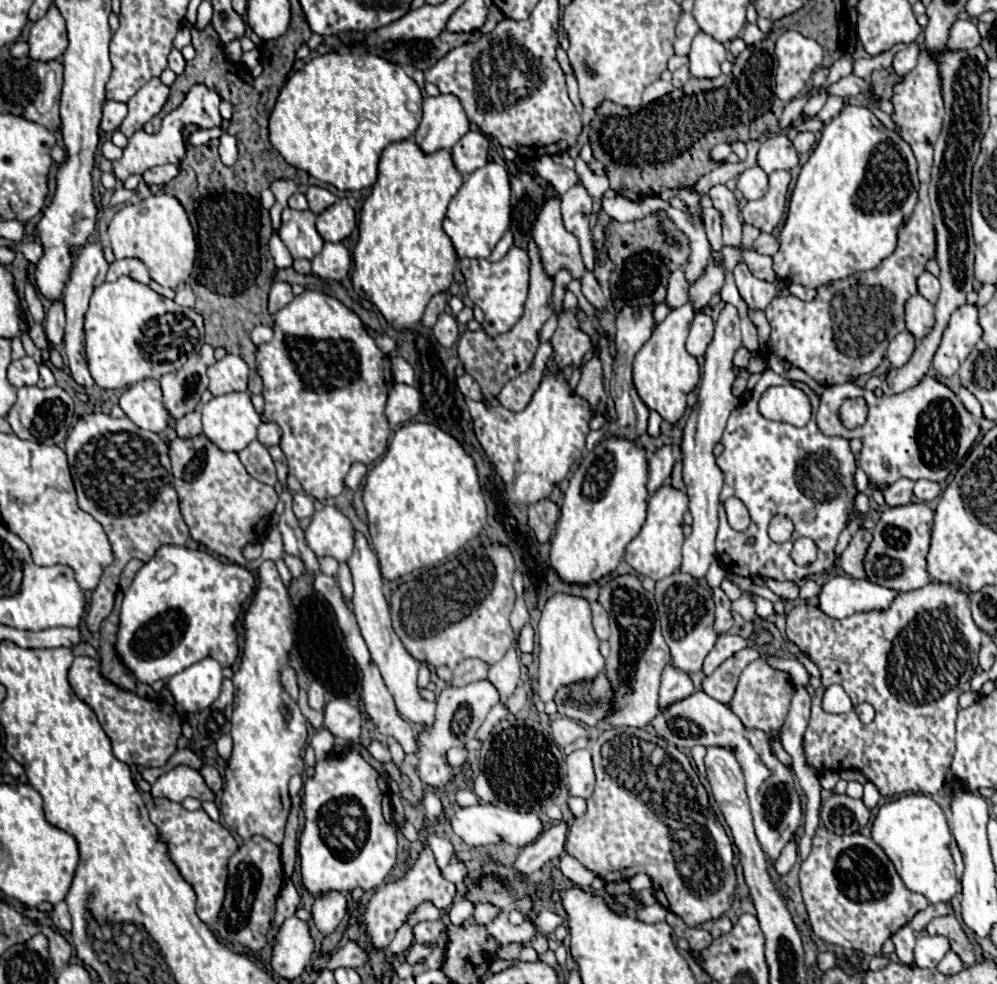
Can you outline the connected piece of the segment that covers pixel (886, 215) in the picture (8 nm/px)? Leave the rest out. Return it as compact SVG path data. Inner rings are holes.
M844 106L842 112L830 122L824 126L822 130L822 138L818 140L814 152L810 154L808 162L802 166L800 170L800 176L796 180L796 186L792 190L792 198L790 198L790 206L788 206L788 216L786 216L786 222L778 234L778 254L774 254L774 272L786 280L786 282L796 282L796 284L802 284L804 288L818 288L818 286L824 286L824 284L830 284L834 280L840 280L840 278L848 278L852 276L854 272L862 272L862 270L872 270L876 268L884 258L888 258L894 248L896 248L896 240L898 240L898 230L900 226L904 224L904 220L908 220L908 216L912 214L914 210L914 204L916 204L916 198L918 198L918 176L916 176L916 158L912 156L912 150L910 146L900 140L900 136L894 132L894 130L888 130L880 124L880 120L866 108L866 106Z

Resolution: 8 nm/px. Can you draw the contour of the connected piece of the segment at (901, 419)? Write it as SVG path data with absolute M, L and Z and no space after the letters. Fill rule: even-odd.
M926 376L916 388L910 388L900 396L882 398L876 398L874 392L860 388L854 382L826 386L816 418L820 430L828 436L842 436L848 440L856 436L862 438L864 448L860 452L860 466L868 474L870 484L880 490L884 490L888 484L892 484L892 480L898 480L900 476L908 476L912 480L926 478L944 482L944 478L962 464L980 432L978 422L964 408L960 398L932 376ZM856 396L870 402L870 414L862 426L848 430L838 414L842 402ZM884 464L888 464L890 470L886 470Z

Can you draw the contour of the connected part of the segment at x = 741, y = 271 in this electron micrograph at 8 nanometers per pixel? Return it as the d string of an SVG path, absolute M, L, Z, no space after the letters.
M738 262L734 268L734 278L740 290L742 300L748 304L750 310L764 310L772 298L780 292L786 292L786 284L784 282L766 282L760 278L754 278L752 272L748 270L748 266L744 262Z

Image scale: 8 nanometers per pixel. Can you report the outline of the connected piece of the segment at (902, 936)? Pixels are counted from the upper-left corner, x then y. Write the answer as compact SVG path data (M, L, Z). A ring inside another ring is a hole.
M904 926L900 928L900 932L896 932L896 936L892 936L894 944L896 944L896 956L900 962L904 964L914 964L914 944L916 944L916 938L914 938L914 932L910 926Z

